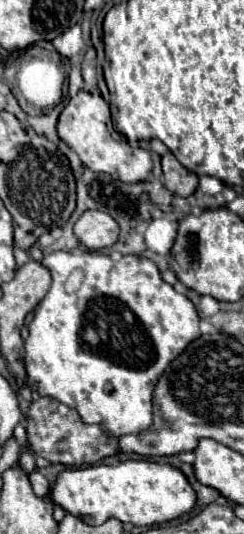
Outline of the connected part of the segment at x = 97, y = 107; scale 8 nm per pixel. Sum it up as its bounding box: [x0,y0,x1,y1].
[57,90,153,184]

